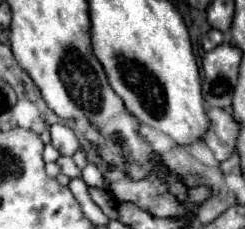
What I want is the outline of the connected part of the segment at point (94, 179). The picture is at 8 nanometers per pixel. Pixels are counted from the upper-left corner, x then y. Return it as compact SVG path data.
M89 162L89 164L83 168L83 180L85 180L89 186L103 188L103 174L101 174L101 170L97 168L97 164L93 164L93 162Z

